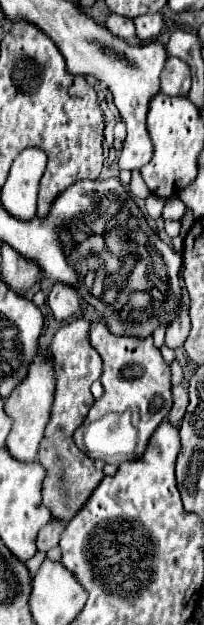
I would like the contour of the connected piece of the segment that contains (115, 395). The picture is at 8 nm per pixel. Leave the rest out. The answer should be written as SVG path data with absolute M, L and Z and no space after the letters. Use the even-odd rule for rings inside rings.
M94 322L90 326L90 344L96 348L100 354L104 366L102 366L102 376L100 382L104 386L102 398L94 400L88 416L83 424L75 431L73 438L77 447L93 460L103 460L105 463L120 465L122 462L136 460L144 454L148 440L152 432L158 428L158 424L168 416L172 408L172 386L170 386L170 366L164 362L160 350L154 346L152 338L126 338L126 336L114 336L106 328L106 322ZM126 408L132 410L132 424L138 430L138 444L136 450L128 456L98 456L90 452L84 444L84 432L88 426L102 418L106 412L124 412Z

